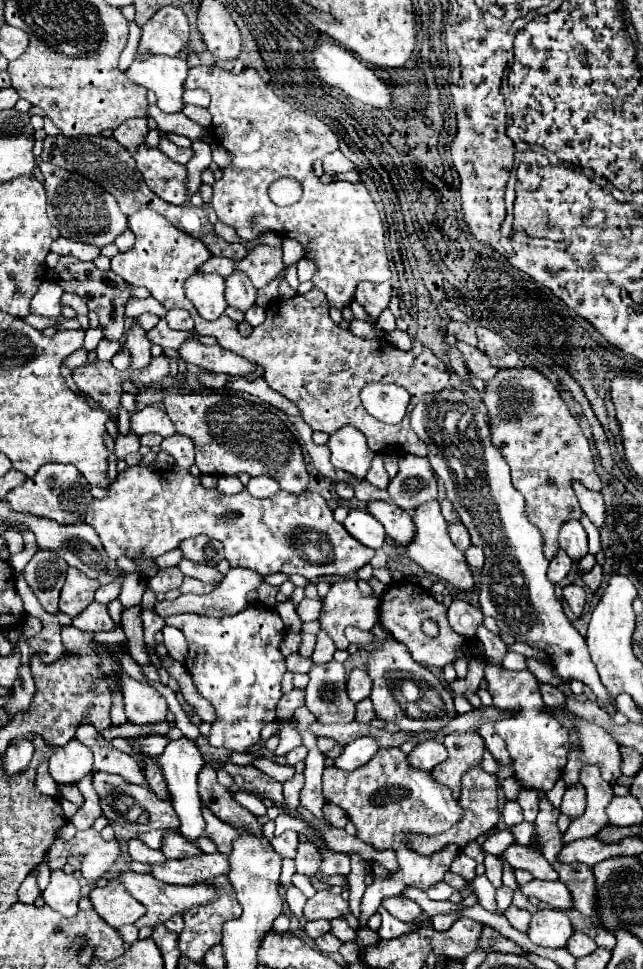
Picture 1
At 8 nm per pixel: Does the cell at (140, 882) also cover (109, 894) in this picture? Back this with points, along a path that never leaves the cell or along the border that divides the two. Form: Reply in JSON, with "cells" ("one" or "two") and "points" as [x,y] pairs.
{"cells":"two","points":[[113,880],[119,881],[124,885],[126,891],[147,909],[146,914],[140,917],[134,924]]}

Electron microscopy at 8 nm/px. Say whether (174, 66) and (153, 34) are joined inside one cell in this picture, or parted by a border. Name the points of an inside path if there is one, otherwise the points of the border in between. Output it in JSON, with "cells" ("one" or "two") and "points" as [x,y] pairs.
{"cells":"two","points":[[135,60],[145,60],[145,58],[148,58],[150,55],[165,55],[168,57],[179,56]]}

